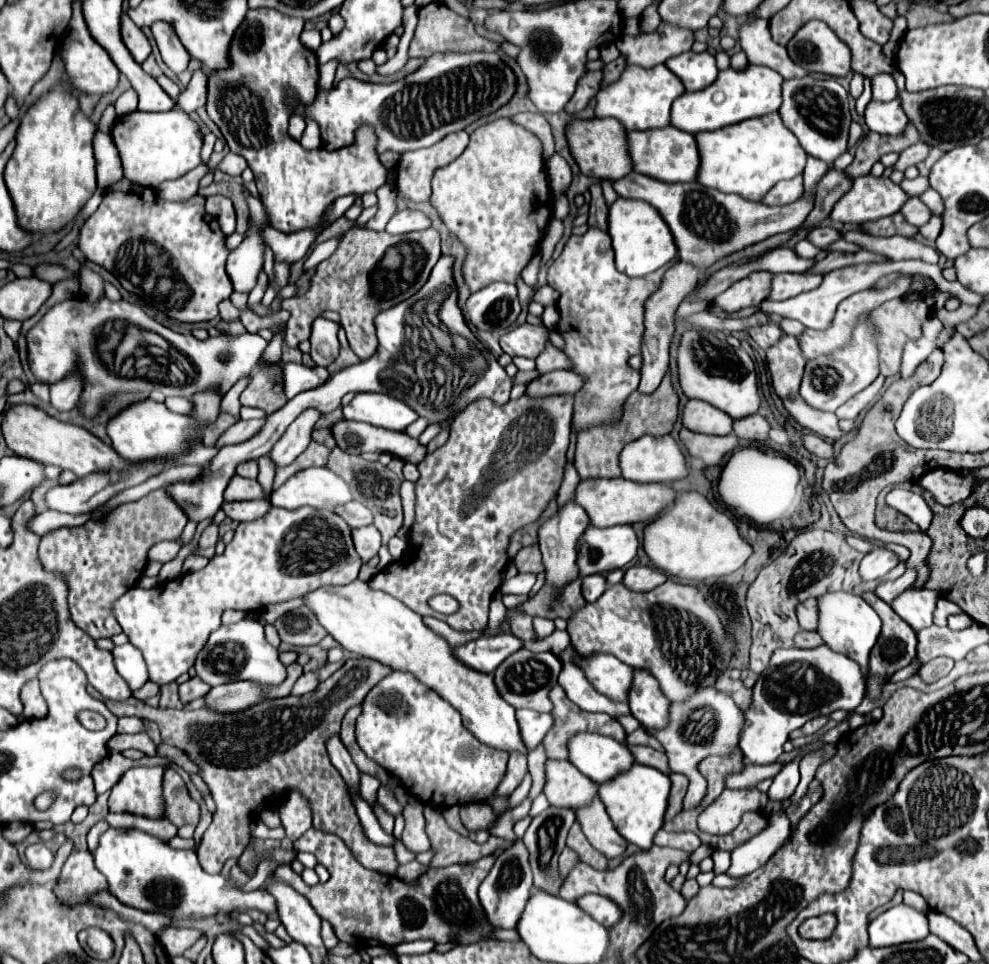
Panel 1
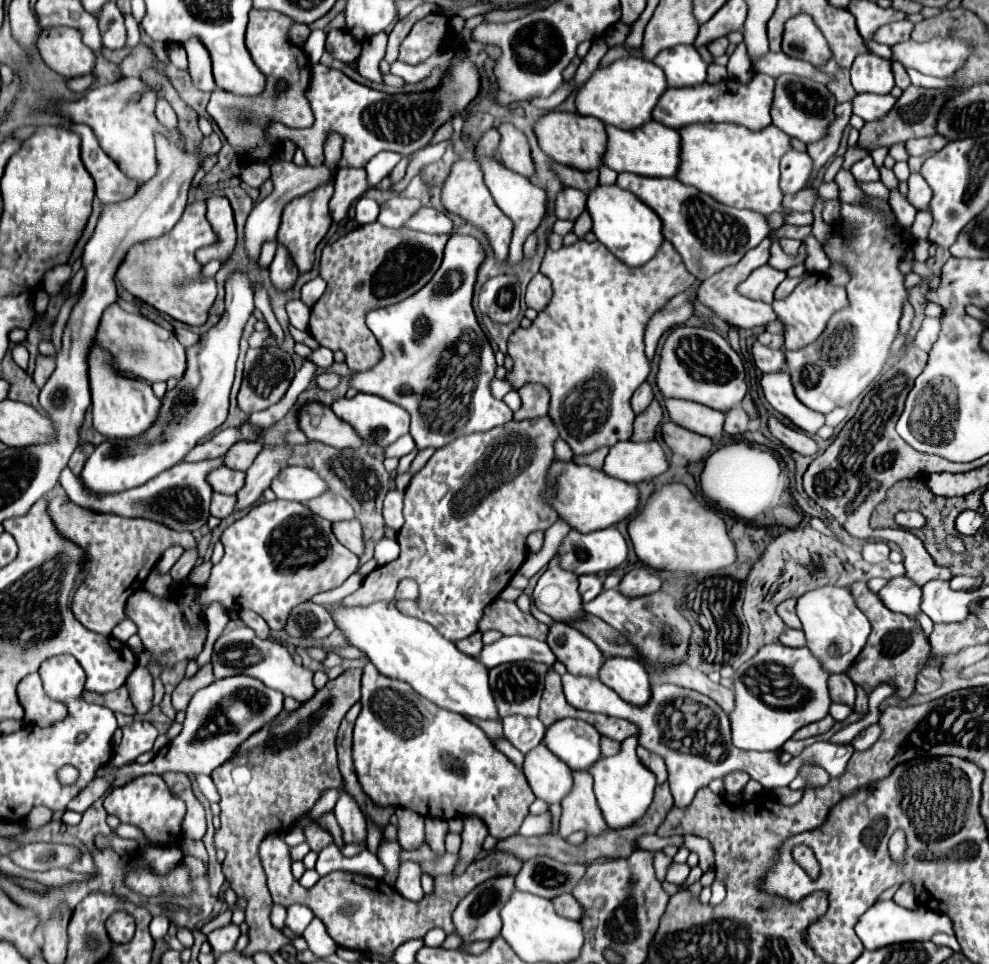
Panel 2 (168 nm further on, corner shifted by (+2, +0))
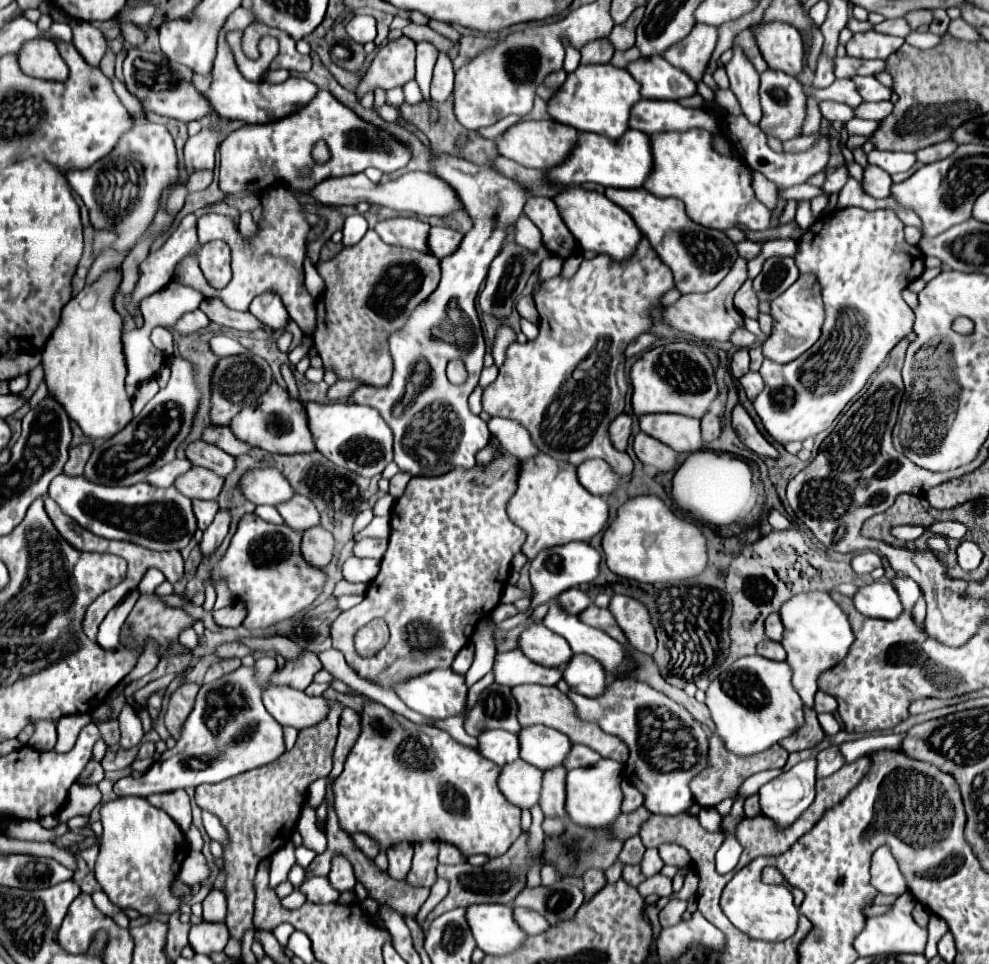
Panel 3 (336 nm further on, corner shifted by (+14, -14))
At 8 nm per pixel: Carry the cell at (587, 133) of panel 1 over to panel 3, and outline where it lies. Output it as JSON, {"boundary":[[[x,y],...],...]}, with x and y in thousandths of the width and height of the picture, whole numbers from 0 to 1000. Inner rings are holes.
{"boundary":[[[525,124],[517,133],[509,137],[509,141],[503,145],[503,158],[515,166],[521,166],[527,172],[553,176],[569,168],[571,160],[581,151],[583,135],[571,129],[563,129],[561,124]]]}

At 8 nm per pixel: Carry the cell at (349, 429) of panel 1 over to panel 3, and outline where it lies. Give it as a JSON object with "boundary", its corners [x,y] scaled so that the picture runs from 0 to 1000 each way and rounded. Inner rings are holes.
{"boundary":[[[276,396],[256,419],[250,419],[242,429],[238,429],[232,438],[234,448],[252,463],[260,463],[268,469],[276,471],[300,471],[300,469],[316,469],[316,456],[310,444],[310,429],[302,417],[296,417],[288,402]]]}

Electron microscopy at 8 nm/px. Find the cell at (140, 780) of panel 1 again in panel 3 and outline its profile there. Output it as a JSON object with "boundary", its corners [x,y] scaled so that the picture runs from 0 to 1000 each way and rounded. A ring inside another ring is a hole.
{"boundary":[[[118,828],[102,836],[104,867],[96,896],[96,913],[108,932],[120,942],[134,942],[143,950],[175,948],[183,940],[183,932],[173,925],[173,919],[191,886],[191,876],[183,859],[171,844],[151,836],[147,828]]]}

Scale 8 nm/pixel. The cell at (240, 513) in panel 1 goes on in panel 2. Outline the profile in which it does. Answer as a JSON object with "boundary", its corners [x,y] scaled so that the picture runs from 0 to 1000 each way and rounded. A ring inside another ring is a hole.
{"boundary":[[[215,512],[213,519],[213,533],[219,537],[230,537],[238,531],[238,523],[240,523],[240,515],[228,515],[228,512]]]}

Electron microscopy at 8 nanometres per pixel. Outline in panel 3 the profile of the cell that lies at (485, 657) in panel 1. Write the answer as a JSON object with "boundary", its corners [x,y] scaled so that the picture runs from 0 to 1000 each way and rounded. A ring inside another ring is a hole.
{"boundary":[[[515,674],[503,680],[501,691],[501,707],[507,712],[525,712],[525,710],[547,710],[561,712],[567,705],[567,695],[543,691],[535,687],[527,674]]]}

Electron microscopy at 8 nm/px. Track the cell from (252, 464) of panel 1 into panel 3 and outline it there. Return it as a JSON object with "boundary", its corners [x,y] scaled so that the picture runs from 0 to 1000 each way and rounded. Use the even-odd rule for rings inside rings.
{"boundary":[[[199,456],[199,459],[193,459],[189,465],[187,465],[187,473],[193,481],[199,481],[199,483],[207,483],[211,488],[215,488],[217,492],[221,492],[223,496],[228,496],[236,485],[238,485],[238,475],[232,473],[230,469],[225,469],[223,465],[215,463],[215,461],[209,461],[205,456]]]}

